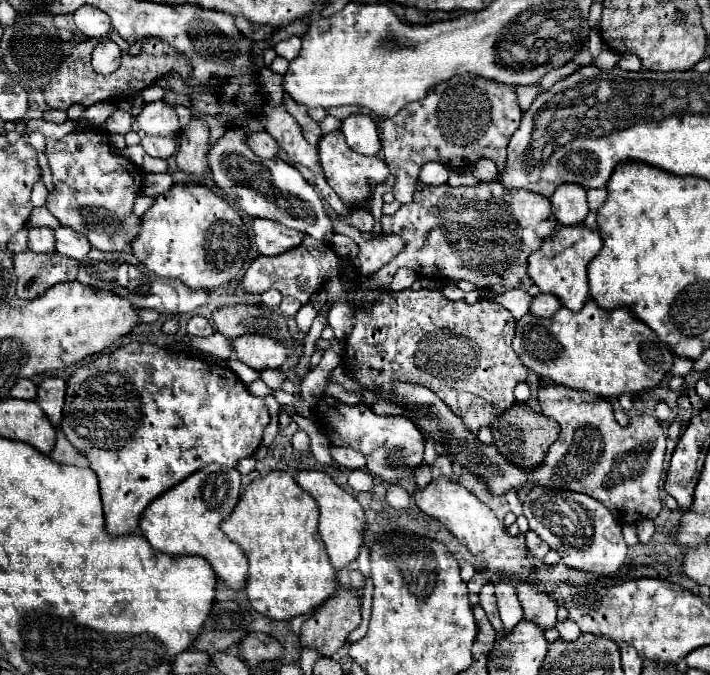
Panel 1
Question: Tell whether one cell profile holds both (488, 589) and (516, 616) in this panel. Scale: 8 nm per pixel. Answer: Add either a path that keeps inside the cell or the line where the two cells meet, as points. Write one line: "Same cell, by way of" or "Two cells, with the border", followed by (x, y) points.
Two cells, with the border (498, 584), (495, 586), (495, 594), (497, 599), (497, 610), (501, 622), (503, 623), (502, 633)

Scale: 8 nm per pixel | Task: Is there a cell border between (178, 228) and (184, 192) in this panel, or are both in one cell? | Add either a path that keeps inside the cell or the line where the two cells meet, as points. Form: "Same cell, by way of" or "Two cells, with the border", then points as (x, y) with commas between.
Same cell, by way of (179, 228)

